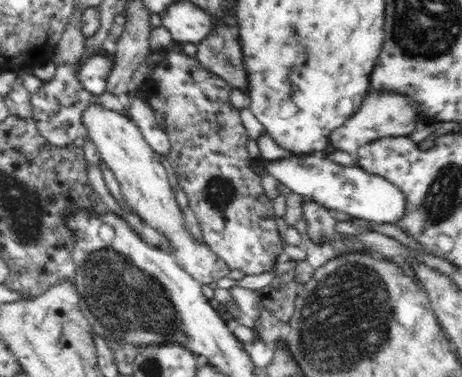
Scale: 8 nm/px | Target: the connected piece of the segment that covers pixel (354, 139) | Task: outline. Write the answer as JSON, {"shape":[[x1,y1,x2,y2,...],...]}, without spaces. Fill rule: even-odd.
{"shape":[[397,92,370,93,363,100,358,112,355,112,354,116,350,116,340,128,336,128,330,133,328,136,330,149,356,154,361,146,373,140,384,137,408,136,414,132,417,121,417,104,407,96,402,96]]}

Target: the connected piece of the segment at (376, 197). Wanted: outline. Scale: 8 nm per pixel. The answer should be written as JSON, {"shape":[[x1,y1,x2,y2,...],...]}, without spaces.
{"shape":[[306,154,282,158,282,160,263,160,269,174,306,200,314,201,323,207,345,212,355,219,370,220,376,223,394,224,406,214,406,195,398,185,386,177,366,172,357,165,344,166,325,155]]}

